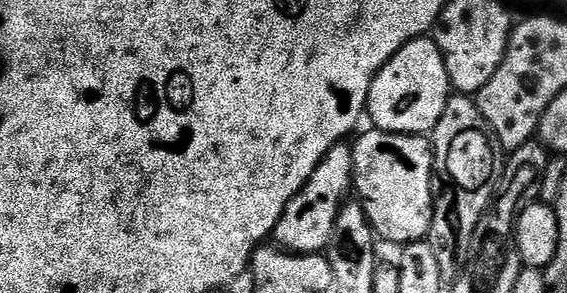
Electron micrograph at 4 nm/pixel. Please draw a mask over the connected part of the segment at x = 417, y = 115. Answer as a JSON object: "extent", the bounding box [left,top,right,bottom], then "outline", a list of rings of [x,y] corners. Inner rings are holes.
{"extent":[367,37,450,136],"outline":[[[421,37],[409,43],[392,56],[392,60],[374,77],[368,94],[367,118],[377,131],[393,135],[427,136],[438,125],[442,109],[446,109],[450,84],[446,61],[435,38]]]}

